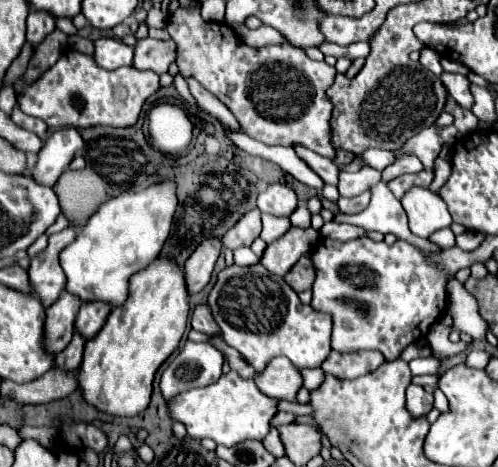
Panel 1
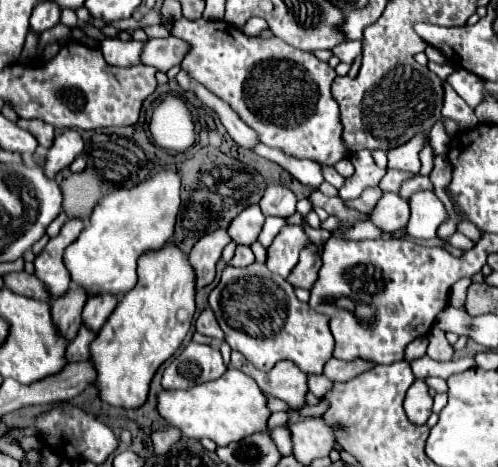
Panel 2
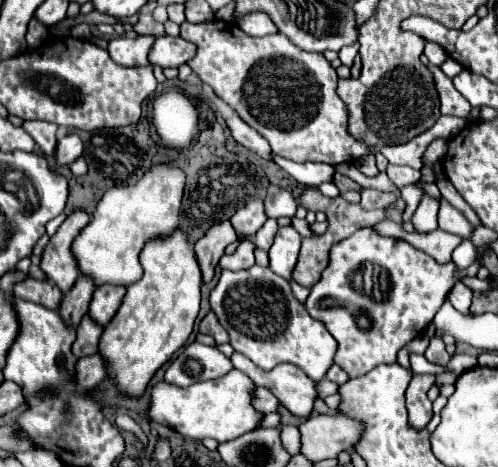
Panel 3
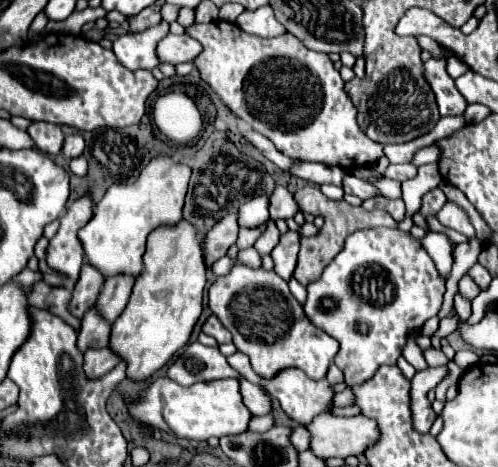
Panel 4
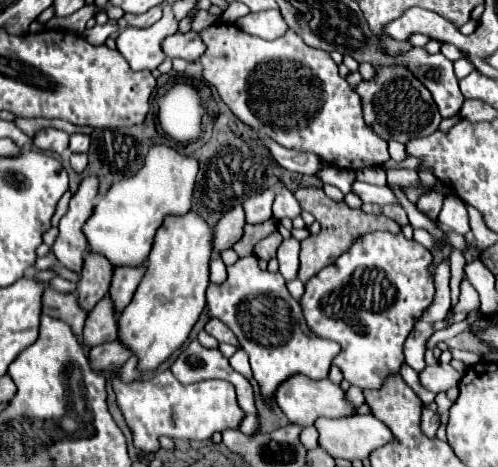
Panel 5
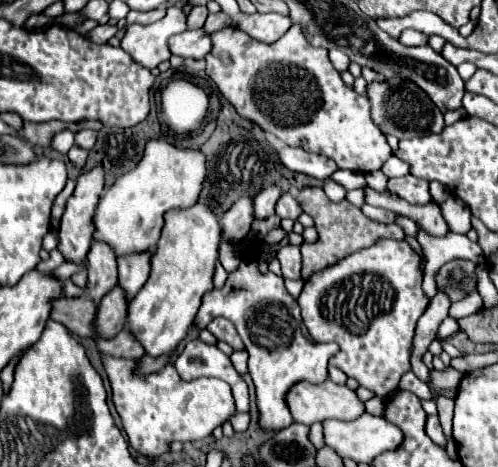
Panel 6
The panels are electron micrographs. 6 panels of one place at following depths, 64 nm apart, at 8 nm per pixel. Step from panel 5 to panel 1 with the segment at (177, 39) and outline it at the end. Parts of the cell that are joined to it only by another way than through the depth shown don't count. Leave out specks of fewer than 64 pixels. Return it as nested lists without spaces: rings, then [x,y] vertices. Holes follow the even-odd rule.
[[[142,38],[136,40],[134,46],[134,60],[132,66],[140,70],[152,70],[156,74],[162,74],[168,70],[168,66],[176,60],[176,46],[172,40],[154,40],[154,38]]]

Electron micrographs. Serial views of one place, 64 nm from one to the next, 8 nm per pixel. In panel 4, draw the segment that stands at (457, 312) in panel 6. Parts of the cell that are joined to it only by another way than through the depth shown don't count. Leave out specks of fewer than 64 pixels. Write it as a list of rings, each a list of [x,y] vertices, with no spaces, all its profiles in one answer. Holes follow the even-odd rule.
[[[466,274],[466,276],[462,276],[462,280],[458,282],[458,288],[462,290],[462,294],[466,296],[466,298],[470,298],[470,300],[474,300],[478,294],[480,294],[480,286]]]

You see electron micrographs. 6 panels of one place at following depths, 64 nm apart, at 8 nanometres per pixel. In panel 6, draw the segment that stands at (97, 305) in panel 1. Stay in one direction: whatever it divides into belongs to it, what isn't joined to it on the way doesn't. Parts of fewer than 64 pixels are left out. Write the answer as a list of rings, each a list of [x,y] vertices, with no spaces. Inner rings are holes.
[[[150,252],[118,258],[118,284],[120,288],[124,288],[124,296],[128,302],[144,286],[148,274],[150,274]]]

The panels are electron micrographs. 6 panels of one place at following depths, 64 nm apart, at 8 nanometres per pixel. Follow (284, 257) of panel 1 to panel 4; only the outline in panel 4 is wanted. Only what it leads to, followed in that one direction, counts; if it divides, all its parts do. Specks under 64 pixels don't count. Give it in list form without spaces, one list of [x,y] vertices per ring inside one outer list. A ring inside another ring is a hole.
[[[288,230],[286,234],[280,236],[280,242],[272,250],[272,260],[274,260],[274,272],[282,276],[284,280],[292,278],[292,272],[296,268],[296,256],[300,250],[300,234]]]

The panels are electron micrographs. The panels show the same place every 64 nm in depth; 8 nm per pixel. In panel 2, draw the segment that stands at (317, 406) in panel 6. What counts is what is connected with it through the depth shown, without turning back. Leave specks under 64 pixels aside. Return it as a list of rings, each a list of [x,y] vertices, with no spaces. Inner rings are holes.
[[[232,350],[232,366],[252,376],[264,394],[284,400],[286,404],[290,404],[292,410],[304,406],[304,394],[308,392],[306,374],[300,368],[296,368],[296,364],[280,360],[270,372],[260,372],[252,364],[248,364],[248,360],[240,356],[240,352]]]

